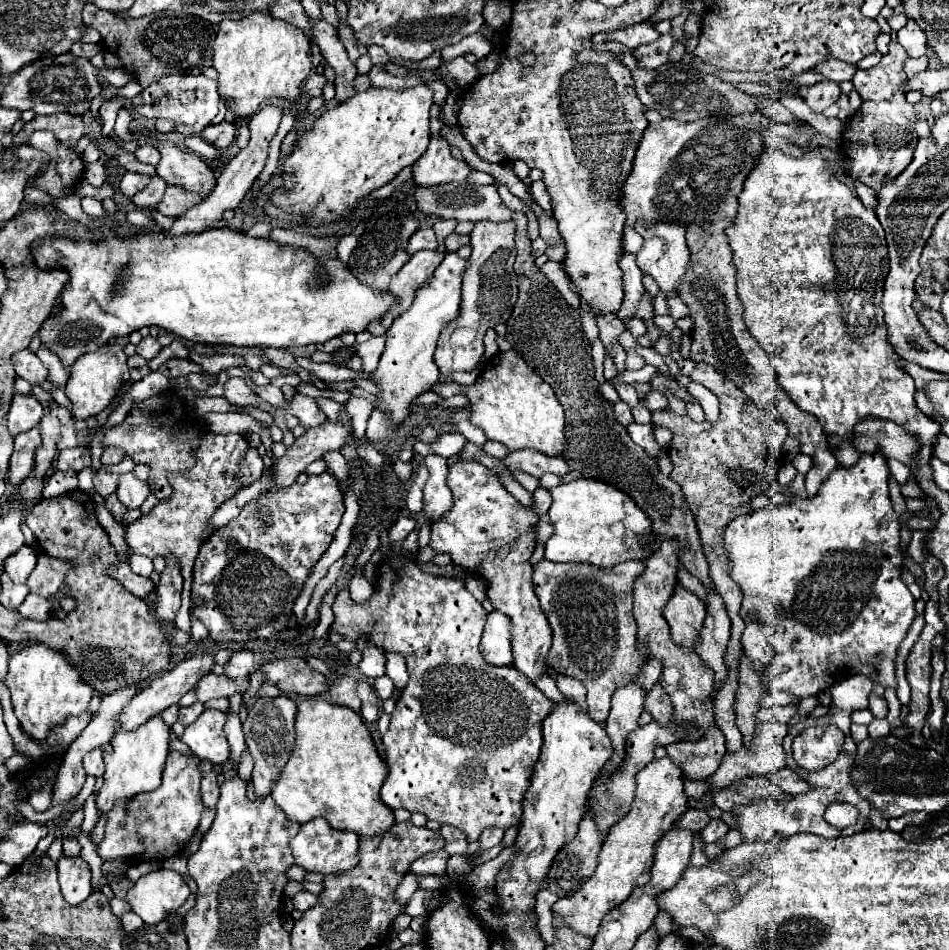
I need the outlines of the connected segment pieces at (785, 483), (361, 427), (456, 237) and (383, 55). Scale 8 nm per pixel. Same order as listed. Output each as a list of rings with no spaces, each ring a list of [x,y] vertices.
[[[790,463],[780,468],[777,480],[783,489],[787,489],[790,486],[796,473],[796,469]]]
[[[354,394],[348,396],[346,400],[346,406],[348,406],[348,412],[352,416],[352,426],[354,426],[354,436],[356,438],[362,438],[364,432],[366,432],[366,424],[368,424],[368,418],[374,410],[372,402],[364,400],[364,398],[358,398]]]
[[[450,234],[448,238],[446,238],[446,250],[448,252],[456,252],[458,248],[462,248],[462,246],[468,246],[470,244],[470,236],[460,236],[460,234]]]
[[[379,45],[369,46],[368,55],[373,65],[384,66],[390,59],[385,50]]]

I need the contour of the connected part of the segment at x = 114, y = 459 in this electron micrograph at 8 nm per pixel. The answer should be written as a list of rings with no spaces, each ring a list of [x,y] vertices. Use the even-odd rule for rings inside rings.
[[[108,447],[103,451],[101,456],[101,463],[105,465],[105,461],[108,461],[108,465],[118,464],[124,457],[124,450],[120,448]]]

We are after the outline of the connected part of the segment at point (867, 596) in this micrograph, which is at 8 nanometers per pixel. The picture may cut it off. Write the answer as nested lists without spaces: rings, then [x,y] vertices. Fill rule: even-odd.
[[[862,454],[860,460],[850,466],[836,466],[826,482],[818,488],[818,494],[814,498],[798,498],[790,504],[768,504],[760,510],[742,514],[738,518],[734,518],[726,532],[724,532],[724,544],[732,562],[732,578],[736,582],[740,582],[740,590],[744,594],[758,596],[768,604],[768,612],[764,612],[768,616],[768,633],[776,634],[770,640],[772,652],[774,652],[774,660],[770,662],[770,666],[764,672],[764,682],[768,692],[788,692],[794,696],[796,700],[804,700],[808,696],[818,696],[820,692],[828,690],[830,686],[834,686],[836,682],[846,680],[850,674],[868,674],[874,682],[882,684],[882,686],[894,686],[896,688],[896,678],[894,678],[894,660],[898,654],[898,646],[900,642],[906,638],[906,632],[916,616],[914,612],[914,596],[910,594],[910,590],[906,588],[906,584],[902,582],[902,554],[900,554],[900,520],[898,514],[894,512],[892,504],[890,504],[890,496],[888,496],[888,476],[890,476],[890,468],[888,462],[882,454]],[[770,510],[770,520],[764,520],[764,512]]]

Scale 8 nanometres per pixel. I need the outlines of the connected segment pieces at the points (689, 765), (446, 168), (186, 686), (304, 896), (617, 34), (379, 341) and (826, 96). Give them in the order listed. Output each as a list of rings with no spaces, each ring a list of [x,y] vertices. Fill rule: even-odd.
[[[716,724],[714,730],[710,730],[710,734],[698,742],[676,742],[666,746],[666,754],[692,780],[706,780],[712,776],[718,770],[724,752],[724,734]]]
[[[432,136],[428,150],[412,164],[412,178],[420,186],[436,186],[446,182],[464,182],[472,168],[452,158],[450,144],[440,136]]]
[[[202,654],[202,656],[192,656],[188,660],[182,660],[178,662],[170,672],[164,672],[160,676],[156,676],[146,688],[142,688],[124,708],[122,708],[122,714],[118,716],[120,718],[120,726],[118,730],[136,730],[138,726],[142,726],[142,722],[148,722],[154,714],[160,714],[164,712],[168,706],[172,704],[178,704],[178,700],[190,692],[196,684],[198,684],[198,678],[206,676],[214,666],[214,658],[212,654]]]
[[[298,892],[298,894],[292,898],[294,910],[300,910],[300,912],[310,910],[316,902],[318,902],[318,896],[316,896],[316,894],[310,894],[310,892]]]
[[[640,22],[640,24],[632,24],[628,28],[616,28],[610,32],[600,32],[596,36],[592,36],[592,42],[608,42],[608,40],[616,40],[622,42],[628,48],[636,48],[640,44],[650,44],[658,38],[658,32],[652,28],[650,22]]]
[[[386,334],[384,336],[372,336],[368,342],[364,344],[356,344],[358,348],[358,354],[362,358],[362,370],[364,374],[370,374],[376,370],[378,366],[378,360],[380,360],[380,354],[384,350],[384,342],[386,342]]]
[[[830,80],[816,82],[812,86],[802,86],[798,90],[788,90],[790,96],[800,96],[814,112],[824,112],[828,106],[832,106],[840,98],[840,86]]]

